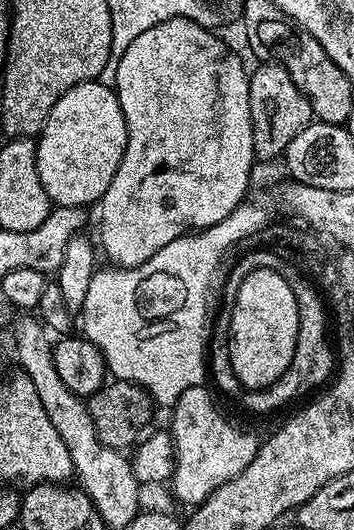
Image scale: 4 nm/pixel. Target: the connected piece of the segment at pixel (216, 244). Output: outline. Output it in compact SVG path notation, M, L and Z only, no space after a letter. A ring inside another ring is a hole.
M252 201L239 204L225 221L217 221L217 225L202 231L188 233L179 238L177 247L179 255L174 255L171 247L162 247L136 267L117 267L107 265L96 270L93 281L89 281L89 293L85 293L85 301L81 318L83 318L82 334L103 354L108 372L116 380L136 383L143 388L161 408L170 409L185 393L185 389L200 386L207 375L209 363L205 352L209 347L209 318L207 319L207 290L211 287L211 278L223 259L223 254L234 243L247 239L250 235L258 236L269 223L267 211Z

